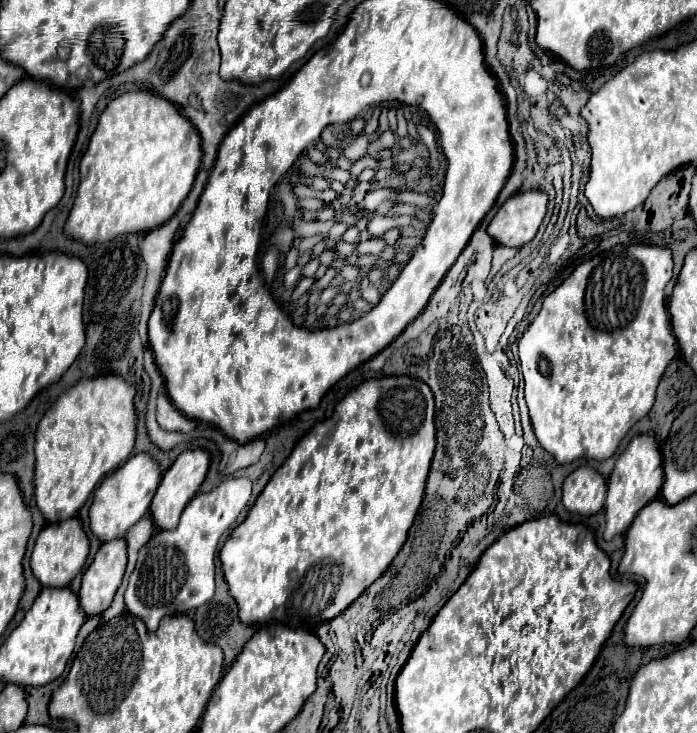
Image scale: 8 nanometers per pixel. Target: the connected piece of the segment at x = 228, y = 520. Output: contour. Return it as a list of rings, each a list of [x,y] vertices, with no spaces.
[[[233,478],[221,482],[207,494],[197,494],[181,514],[177,528],[159,530],[141,550],[137,566],[129,578],[125,606],[141,616],[151,632],[161,618],[169,614],[187,614],[199,604],[207,604],[215,592],[215,552],[223,532],[231,528],[251,496],[249,478]]]

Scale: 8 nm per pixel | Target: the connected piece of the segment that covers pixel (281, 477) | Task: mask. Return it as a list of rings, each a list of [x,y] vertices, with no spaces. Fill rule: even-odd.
[[[387,376],[379,380],[367,380],[351,390],[337,406],[333,416],[313,426],[309,434],[305,434],[299,444],[293,448],[291,456],[285,460],[285,464],[273,474],[273,478],[267,482],[259,498],[255,500],[253,508],[249,510],[247,518],[241,526],[237,526],[225,546],[219,552],[225,580],[229,584],[229,592],[239,604],[239,618],[247,624],[263,624],[269,620],[279,620],[289,624],[291,628],[305,628],[313,630],[317,624],[327,622],[341,614],[347,606],[351,606],[393,562],[397,552],[407,540],[407,532],[417,516],[417,510],[421,506],[423,494],[425,494],[425,480],[429,472],[429,464],[435,450],[435,408],[433,408],[433,392],[431,388],[417,378],[411,376]]]

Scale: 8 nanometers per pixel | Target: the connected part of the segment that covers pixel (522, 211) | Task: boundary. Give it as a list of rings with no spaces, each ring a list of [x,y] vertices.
[[[517,192],[491,220],[487,232],[497,244],[521,248],[531,242],[547,214],[545,192]]]

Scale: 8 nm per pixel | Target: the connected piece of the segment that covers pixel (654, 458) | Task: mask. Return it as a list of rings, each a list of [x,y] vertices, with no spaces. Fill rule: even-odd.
[[[653,432],[639,434],[631,438],[627,448],[621,452],[609,476],[609,490],[605,502],[605,540],[613,540],[613,536],[627,532],[637,512],[659,496],[659,484],[663,484],[663,458],[659,456],[659,438]]]

